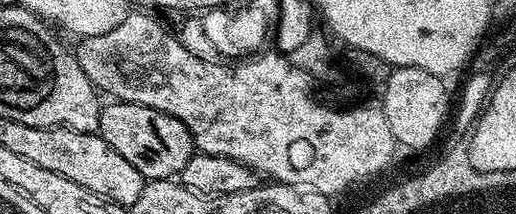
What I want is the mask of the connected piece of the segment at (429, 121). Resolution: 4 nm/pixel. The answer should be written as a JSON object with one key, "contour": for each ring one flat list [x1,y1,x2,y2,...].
{"contour":[[395,67,392,70,389,81,381,89,383,95,381,110,389,121,389,129,396,144,400,142,411,143,412,146,423,144,431,138,431,134,434,134,439,119,448,122,447,106,451,103,451,95,443,83,446,83,444,76,434,75,425,69]]}

